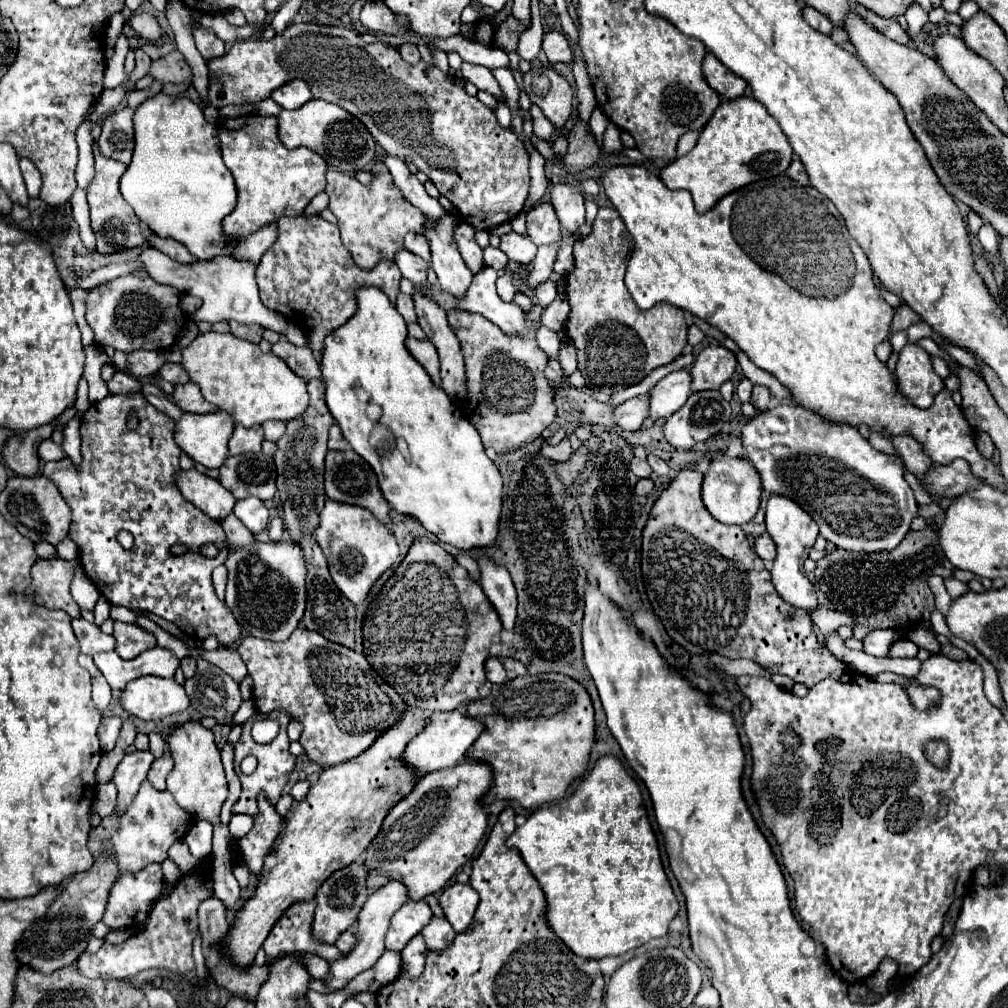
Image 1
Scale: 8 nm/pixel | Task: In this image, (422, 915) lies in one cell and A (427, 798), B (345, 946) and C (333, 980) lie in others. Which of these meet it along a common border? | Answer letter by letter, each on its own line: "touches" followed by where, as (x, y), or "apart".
A: touches (415, 901)
B: apart
C: touches (389, 923)

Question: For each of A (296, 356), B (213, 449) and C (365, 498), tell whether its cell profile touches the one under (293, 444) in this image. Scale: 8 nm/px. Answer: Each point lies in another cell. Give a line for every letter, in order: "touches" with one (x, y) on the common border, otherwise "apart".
A: touches (313, 378)
B: apart
C: touches (323, 474)

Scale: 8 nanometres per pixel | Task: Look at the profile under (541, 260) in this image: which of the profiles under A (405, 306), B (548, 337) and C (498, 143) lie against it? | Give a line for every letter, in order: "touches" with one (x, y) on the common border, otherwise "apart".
A: apart
B: apart
C: apart

